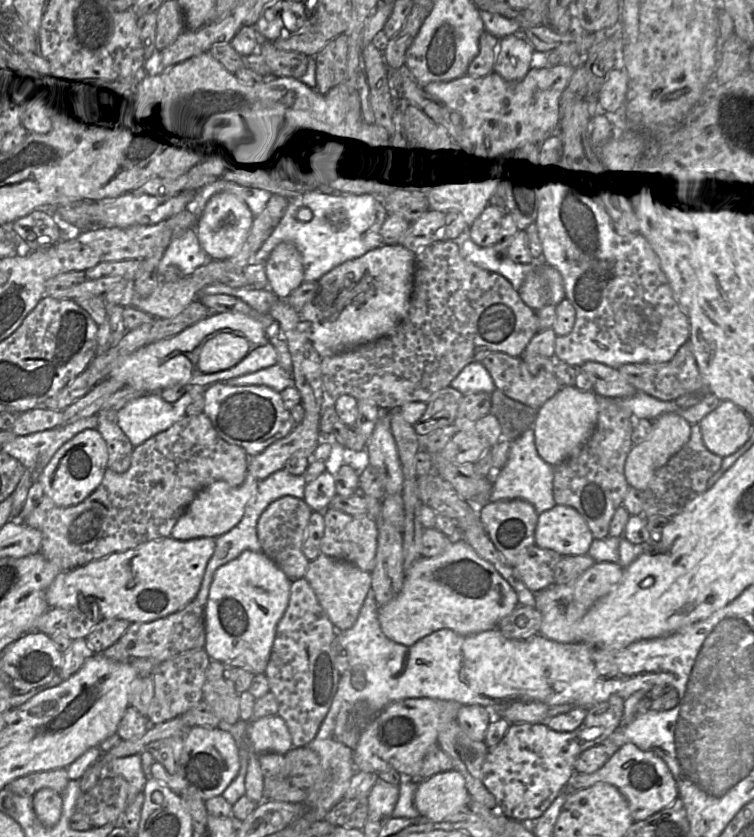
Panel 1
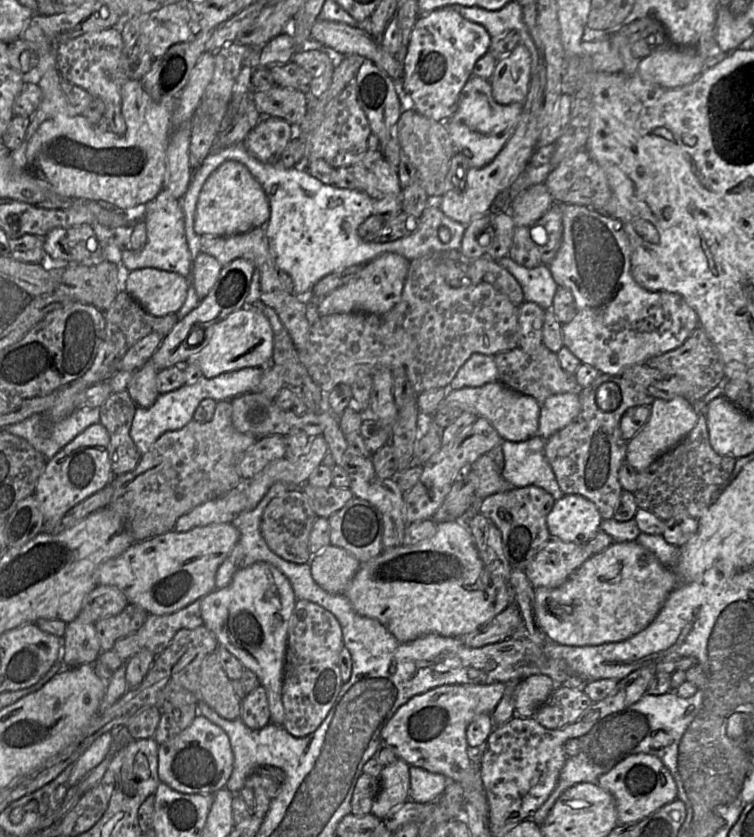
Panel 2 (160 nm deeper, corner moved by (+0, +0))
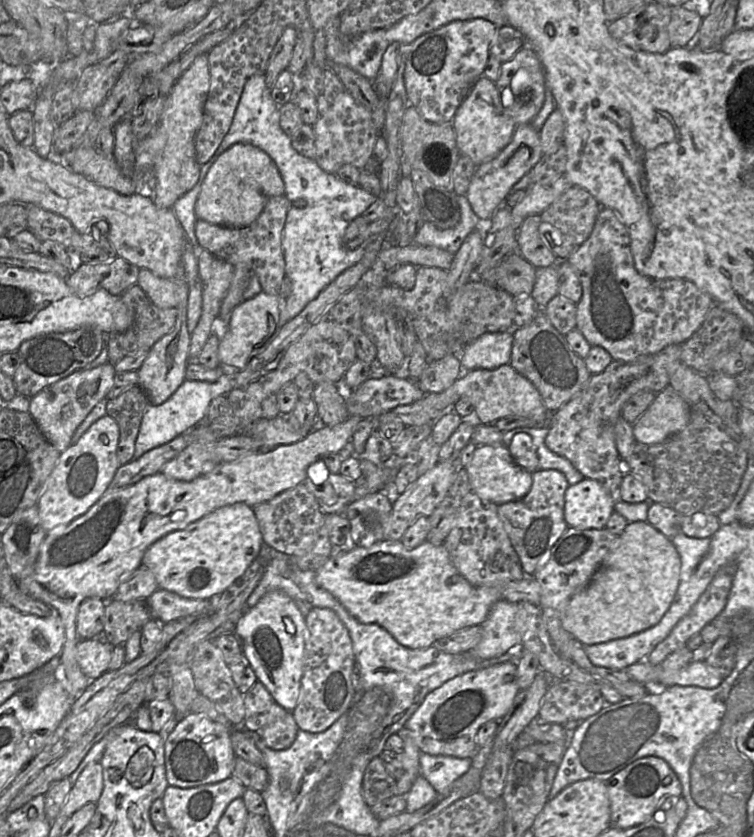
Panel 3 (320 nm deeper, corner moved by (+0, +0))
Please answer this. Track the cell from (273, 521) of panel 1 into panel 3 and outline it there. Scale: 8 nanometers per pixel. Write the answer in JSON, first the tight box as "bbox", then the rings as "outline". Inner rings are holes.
{"bbox":[253,482,324,555],"outline":[[[302,482],[288,489],[269,501],[253,507],[259,524],[263,541],[281,553],[303,555],[312,547],[317,533],[324,523],[324,513],[313,496]]]}

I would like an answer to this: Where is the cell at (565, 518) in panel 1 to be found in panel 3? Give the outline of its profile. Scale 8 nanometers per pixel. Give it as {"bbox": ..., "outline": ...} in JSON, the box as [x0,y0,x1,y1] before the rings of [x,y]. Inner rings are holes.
{"bbox":[564,478,617,529],"outline":[[[584,478],[565,493],[564,519],[569,528],[603,529],[617,501],[617,495],[599,482]]]}

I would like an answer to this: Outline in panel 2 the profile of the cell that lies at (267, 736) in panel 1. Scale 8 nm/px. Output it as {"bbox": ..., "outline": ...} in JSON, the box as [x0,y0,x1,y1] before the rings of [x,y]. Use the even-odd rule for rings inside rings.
{"bbox":[201,562,296,725],"outline":[[[255,562],[235,573],[230,584],[215,589],[201,599],[203,624],[244,666],[252,671],[265,688],[270,723],[283,725],[285,709],[282,701],[284,665],[288,645],[288,626],[296,597],[289,579],[267,562]]]}

